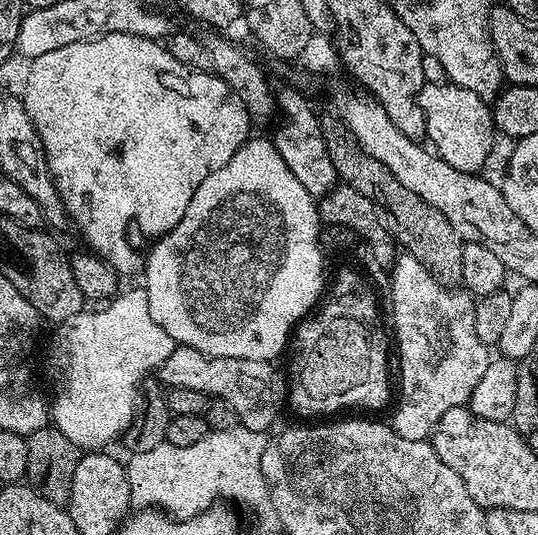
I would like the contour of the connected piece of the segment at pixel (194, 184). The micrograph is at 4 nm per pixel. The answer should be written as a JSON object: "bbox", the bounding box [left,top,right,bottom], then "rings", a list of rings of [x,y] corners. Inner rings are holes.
{"bbox":[22,34,250,278],"rings":[[[106,34],[97,40],[74,42],[70,46],[62,46],[62,50],[50,50],[50,54],[42,54],[27,67],[28,77],[24,80],[24,92],[22,91],[24,109],[30,122],[38,130],[40,141],[46,150],[48,169],[56,184],[56,192],[66,206],[69,221],[74,228],[76,224],[77,230],[84,235],[84,240],[88,243],[85,245],[97,256],[101,256],[121,277],[127,278],[135,272],[137,275],[143,269],[146,259],[145,253],[136,249],[143,242],[144,236],[159,238],[174,230],[174,226],[182,222],[182,214],[186,214],[186,206],[190,206],[194,190],[198,190],[198,186],[202,186],[202,182],[206,182],[210,174],[222,170],[222,166],[226,166],[226,162],[230,162],[230,158],[234,158],[236,151],[249,139],[250,121],[246,106],[238,98],[238,94],[234,94],[234,90],[230,90],[230,86],[222,82],[222,78],[212,72],[199,72],[182,66],[182,62],[174,62],[163,43],[134,34]]]}

